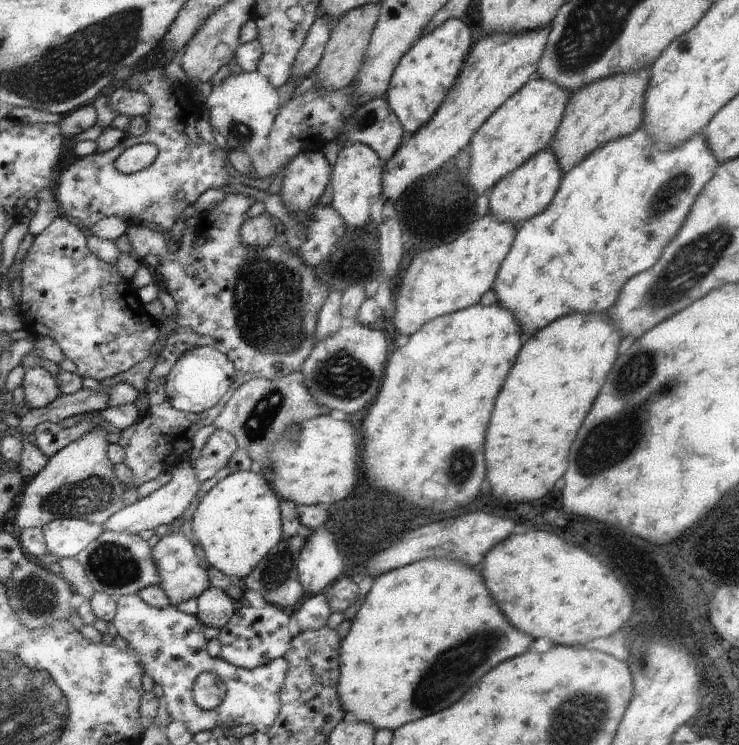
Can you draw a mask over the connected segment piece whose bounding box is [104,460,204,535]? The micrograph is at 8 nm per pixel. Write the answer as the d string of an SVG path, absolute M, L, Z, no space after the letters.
M183 460L183 462L175 464L175 468L172 470L172 479L165 486L116 512L110 519L107 519L104 530L137 535L145 532L145 530L155 530L161 525L179 523L198 502L197 492L202 488L204 487L201 486L199 477L195 474L194 466L191 466L191 462Z

